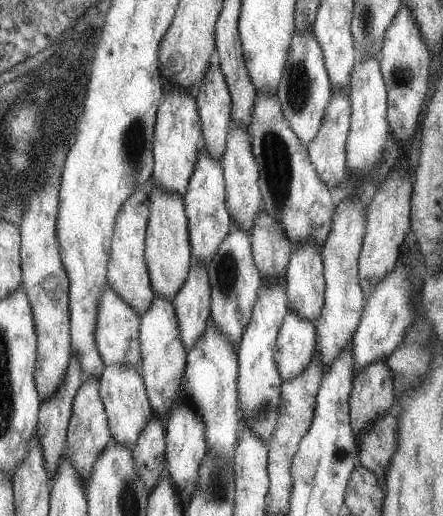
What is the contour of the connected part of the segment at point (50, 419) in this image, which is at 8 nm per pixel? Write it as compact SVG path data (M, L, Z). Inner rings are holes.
M71 352L70 364L68 365L66 374L64 374L64 378L62 378L60 388L56 390L56 394L52 394L48 400L41 401L40 403L39 419L38 424L36 425L35 438L40 440L42 456L44 456L44 468L48 470L51 476L56 474L56 468L58 468L58 464L62 462L62 457L66 449L67 428L72 416L72 402L83 381L82 368L80 368L78 356L76 356L74 352Z

